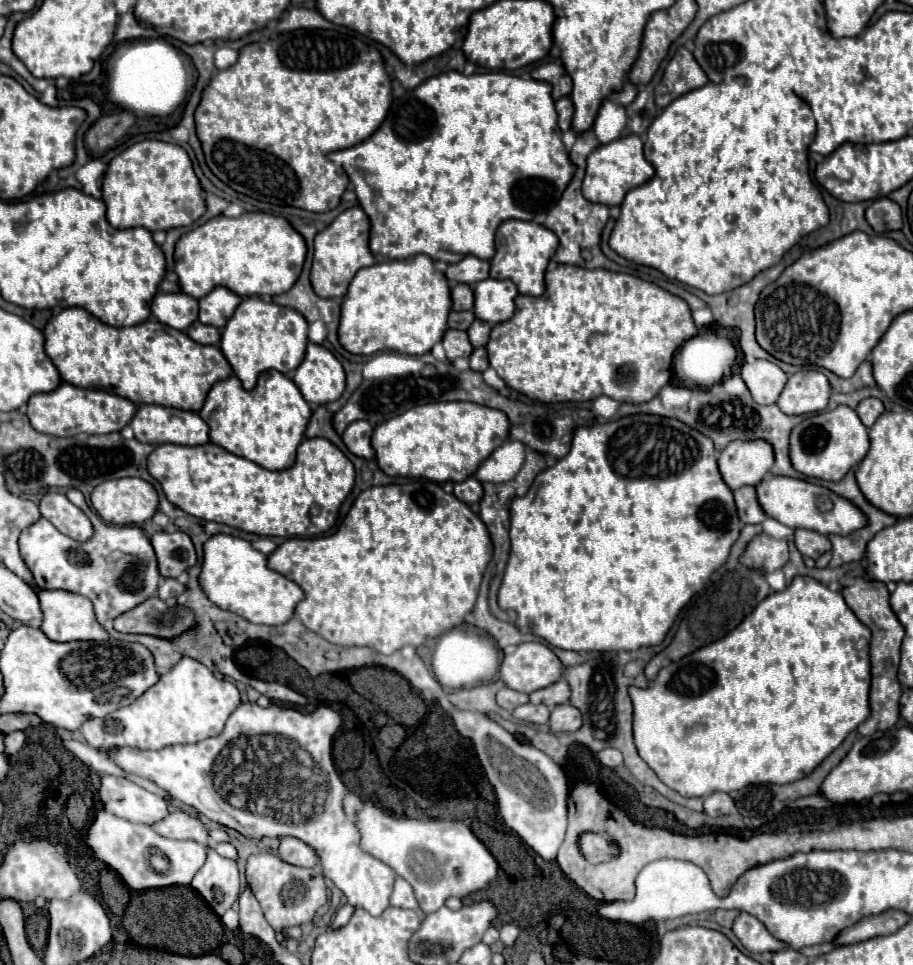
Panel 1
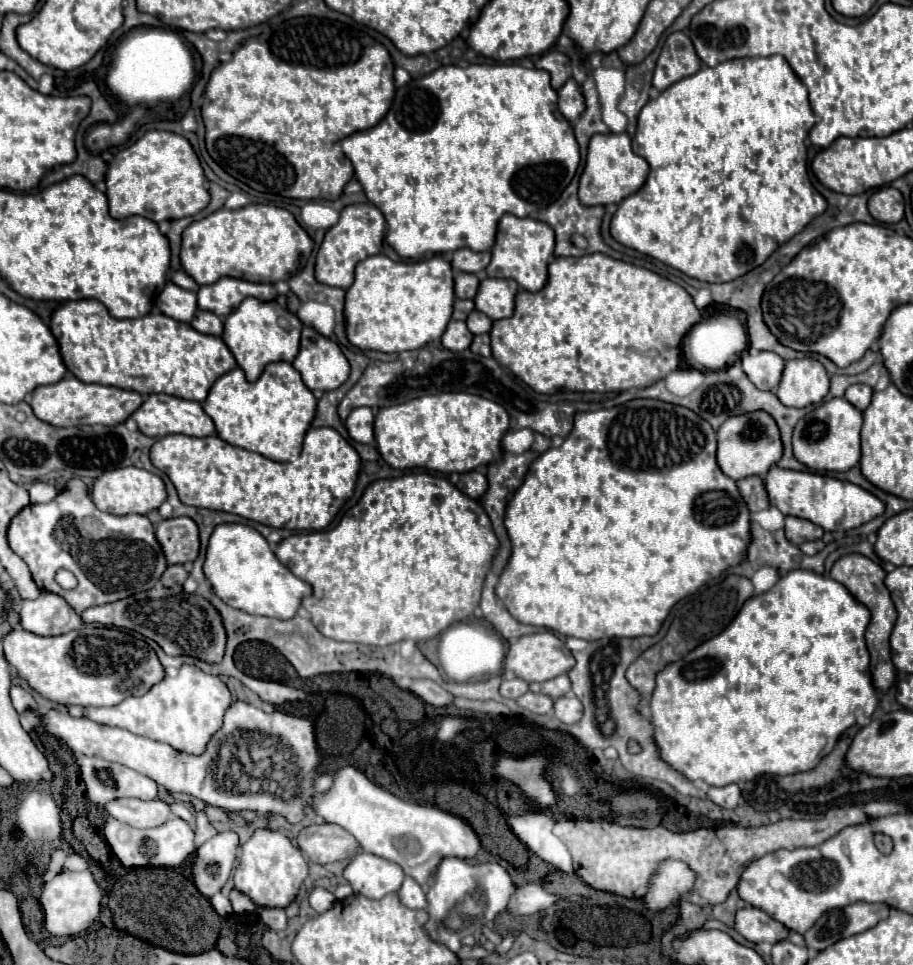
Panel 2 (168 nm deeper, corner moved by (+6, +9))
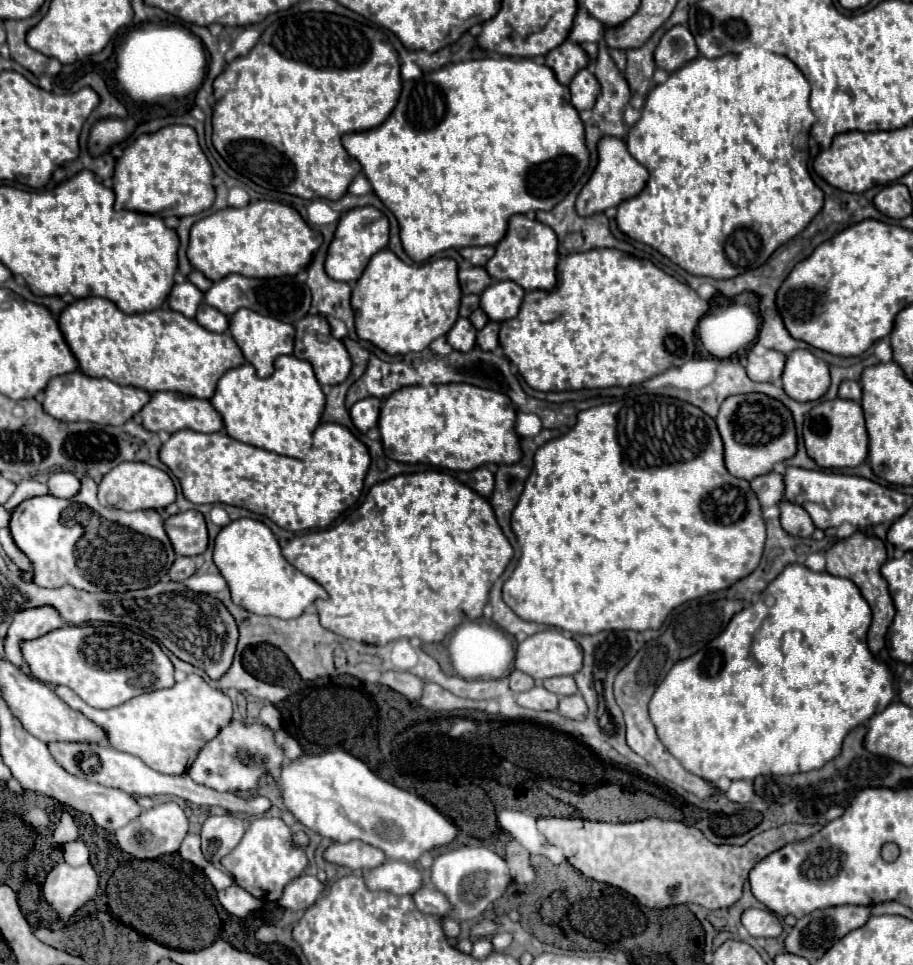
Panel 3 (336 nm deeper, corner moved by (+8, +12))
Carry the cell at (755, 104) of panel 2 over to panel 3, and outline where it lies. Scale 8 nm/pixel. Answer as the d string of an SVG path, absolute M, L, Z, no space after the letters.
M778 45L778 53L768 51L764 47L754 47L754 53L738 53L738 55L728 53L716 59L696 57L684 67L680 67L678 71L674 71L666 83L656 85L648 93L648 99L642 109L642 117L628 133L628 139L626 139L628 151L648 169L650 179L636 197L630 197L618 205L618 215L616 215L618 229L630 239L636 239L640 243L654 247L656 251L660 251L672 263L680 265L690 275L704 275L712 279L732 279L750 269L762 267L768 261L768 257L782 243L798 235L824 205L824 193L820 191L820 187L814 185L808 173L808 131L816 121L816 117L808 107L808 97L810 97L810 83L800 73L800 69L792 61L788 61L784 53L780 53L780 45Z

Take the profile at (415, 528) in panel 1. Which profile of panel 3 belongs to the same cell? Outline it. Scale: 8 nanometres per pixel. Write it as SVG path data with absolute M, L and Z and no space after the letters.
M442 471L396 475L376 483L364 503L342 523L326 531L298 535L288 541L282 553L290 565L326 589L328 599L314 603L320 625L344 639L370 645L386 645L400 637L436 643L462 621L478 619L492 583L514 555L510 541L496 523L490 503Z

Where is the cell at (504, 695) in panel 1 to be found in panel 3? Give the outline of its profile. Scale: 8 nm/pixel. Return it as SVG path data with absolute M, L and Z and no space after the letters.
M516 669L508 675L508 679L510 679L510 689L514 693L522 693L522 691L528 691L534 687L534 679L522 671L516 671Z

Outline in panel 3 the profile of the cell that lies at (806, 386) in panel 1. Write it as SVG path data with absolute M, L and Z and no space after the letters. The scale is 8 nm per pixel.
M808 349L792 351L786 357L782 385L786 395L794 401L816 401L830 387L828 365Z

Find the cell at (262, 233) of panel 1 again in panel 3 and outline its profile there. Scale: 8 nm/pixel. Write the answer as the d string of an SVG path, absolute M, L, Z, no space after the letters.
M252 201L242 209L226 207L218 213L212 213L204 219L200 219L190 229L190 245L188 245L188 259L194 269L204 273L210 281L220 281L222 277L230 273L238 273L244 277L282 277L282 275L296 275L298 271L306 269L316 249L322 245L322 235L306 225L306 221L300 217L296 209L284 203L276 201Z

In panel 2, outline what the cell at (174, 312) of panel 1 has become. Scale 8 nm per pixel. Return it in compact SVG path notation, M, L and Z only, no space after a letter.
M172 282L166 284L166 288L158 294L156 306L162 314L178 320L178 322L190 322L190 318L196 312L196 292L184 290Z

